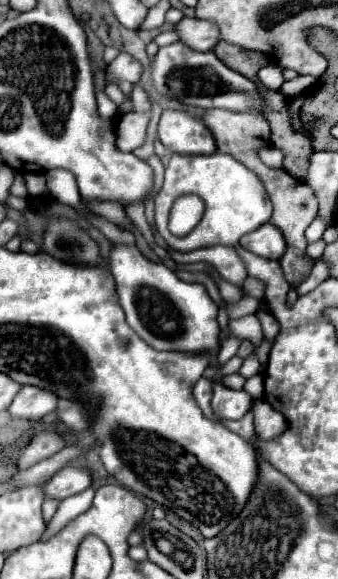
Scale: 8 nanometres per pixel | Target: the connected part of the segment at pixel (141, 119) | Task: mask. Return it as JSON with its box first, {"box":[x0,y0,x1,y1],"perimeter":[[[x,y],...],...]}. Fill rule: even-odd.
{"box":[117,112,151,152],"perimeter":[[[129,112],[121,122],[117,124],[117,148],[123,152],[131,152],[139,148],[145,142],[145,128],[151,118],[151,112],[137,114]]]}

